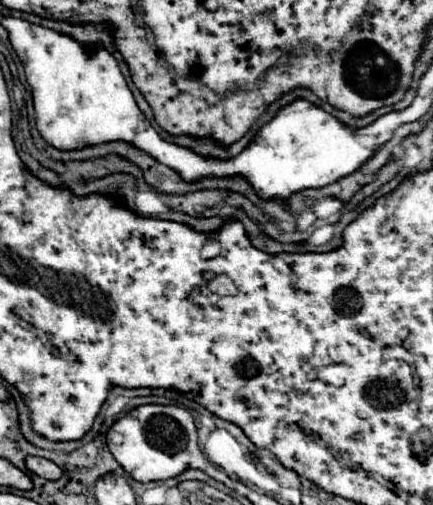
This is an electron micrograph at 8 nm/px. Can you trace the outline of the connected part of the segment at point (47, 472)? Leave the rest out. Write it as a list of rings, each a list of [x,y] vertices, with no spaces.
[[[27,457],[25,459],[27,463],[27,469],[43,479],[49,479],[49,481],[57,481],[63,477],[63,469],[59,465],[55,465],[53,461],[49,459],[43,459],[43,457]]]

